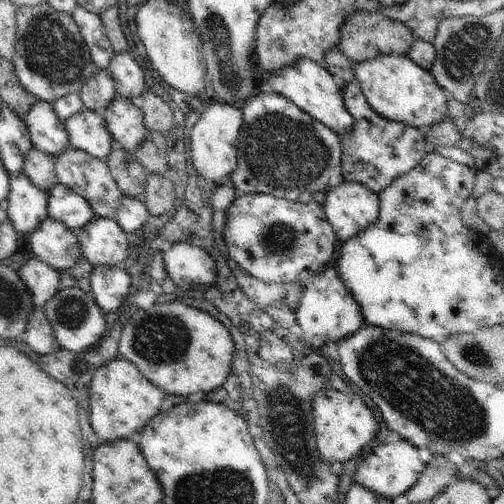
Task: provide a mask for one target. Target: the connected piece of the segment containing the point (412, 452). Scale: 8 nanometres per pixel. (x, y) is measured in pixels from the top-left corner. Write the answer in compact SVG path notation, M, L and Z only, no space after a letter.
M399 439L398 442L386 442L372 452L367 451L359 459L359 468L353 476L353 483L361 484L364 488L393 501L402 494L406 494L406 491L418 482L425 467L418 456L418 449L407 440Z

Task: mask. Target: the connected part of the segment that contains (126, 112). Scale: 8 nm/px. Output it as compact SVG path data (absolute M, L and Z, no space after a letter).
M115 96L104 110L104 116L113 138L111 150L120 148L134 154L144 142L147 132L139 103L122 96Z

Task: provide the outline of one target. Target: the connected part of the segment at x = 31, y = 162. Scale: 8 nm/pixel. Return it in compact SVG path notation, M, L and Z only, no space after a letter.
M32 146L30 152L24 156L24 166L21 172L30 178L32 184L36 184L38 188L46 190L46 192L58 184L55 157L42 152L36 146Z

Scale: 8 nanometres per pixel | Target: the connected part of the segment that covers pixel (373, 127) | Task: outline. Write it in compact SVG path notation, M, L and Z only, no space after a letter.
M357 80L347 84L342 89L342 94L346 110L350 112L356 122L352 134L341 138L343 156L341 167L344 179L348 182L364 184L374 194L380 194L396 178L408 174L408 171L412 170L420 159L427 155L425 134L419 128L414 128L409 124L386 120L386 118L378 116L367 103Z

